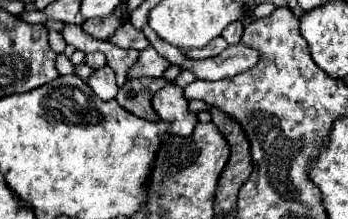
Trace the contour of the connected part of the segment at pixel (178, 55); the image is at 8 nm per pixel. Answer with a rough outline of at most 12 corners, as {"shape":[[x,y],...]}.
{"shape":[[150,27],[148,41],[172,65],[197,79],[219,81],[251,69],[255,49],[229,45],[221,55],[187,59]]}

